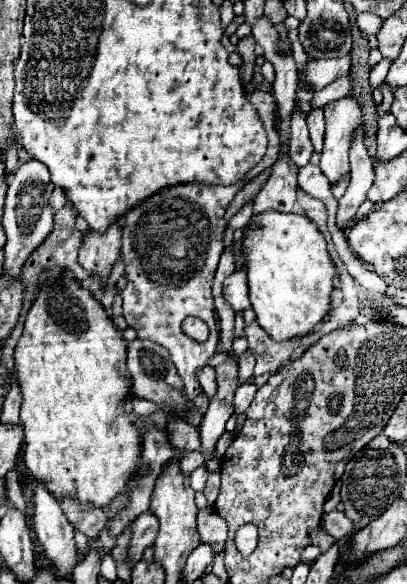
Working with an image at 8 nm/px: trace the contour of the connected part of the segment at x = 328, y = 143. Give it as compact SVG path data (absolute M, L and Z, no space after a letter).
M343 97L325 105L325 143L319 167L331 185L349 173L349 137L359 123L361 109L355 99Z

